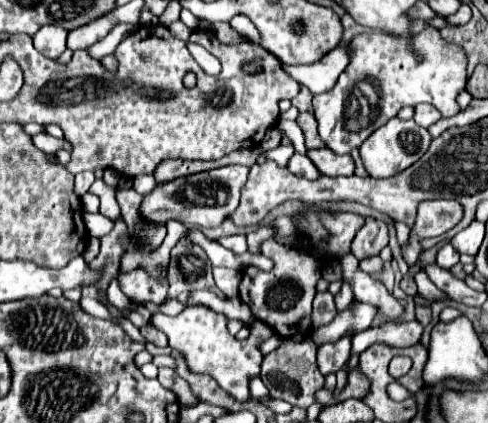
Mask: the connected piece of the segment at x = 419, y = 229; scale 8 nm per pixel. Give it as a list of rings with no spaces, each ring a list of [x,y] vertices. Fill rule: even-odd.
[[[426,200],[418,206],[416,222],[410,228],[410,242],[402,246],[402,256],[408,266],[418,262],[422,252],[420,242],[430,236],[440,236],[454,228],[462,218],[462,206],[456,200]]]

